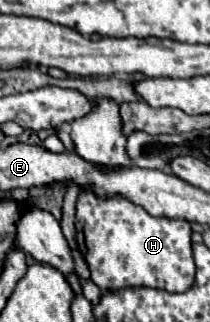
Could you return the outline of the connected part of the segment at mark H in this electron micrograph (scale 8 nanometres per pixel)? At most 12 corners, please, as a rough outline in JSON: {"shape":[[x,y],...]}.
{"shape":[[119,194],[77,198],[75,228],[103,294],[193,284],[187,220]]}

